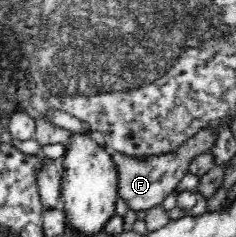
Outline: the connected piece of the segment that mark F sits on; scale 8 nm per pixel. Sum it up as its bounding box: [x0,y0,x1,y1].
[111,125,220,212]

